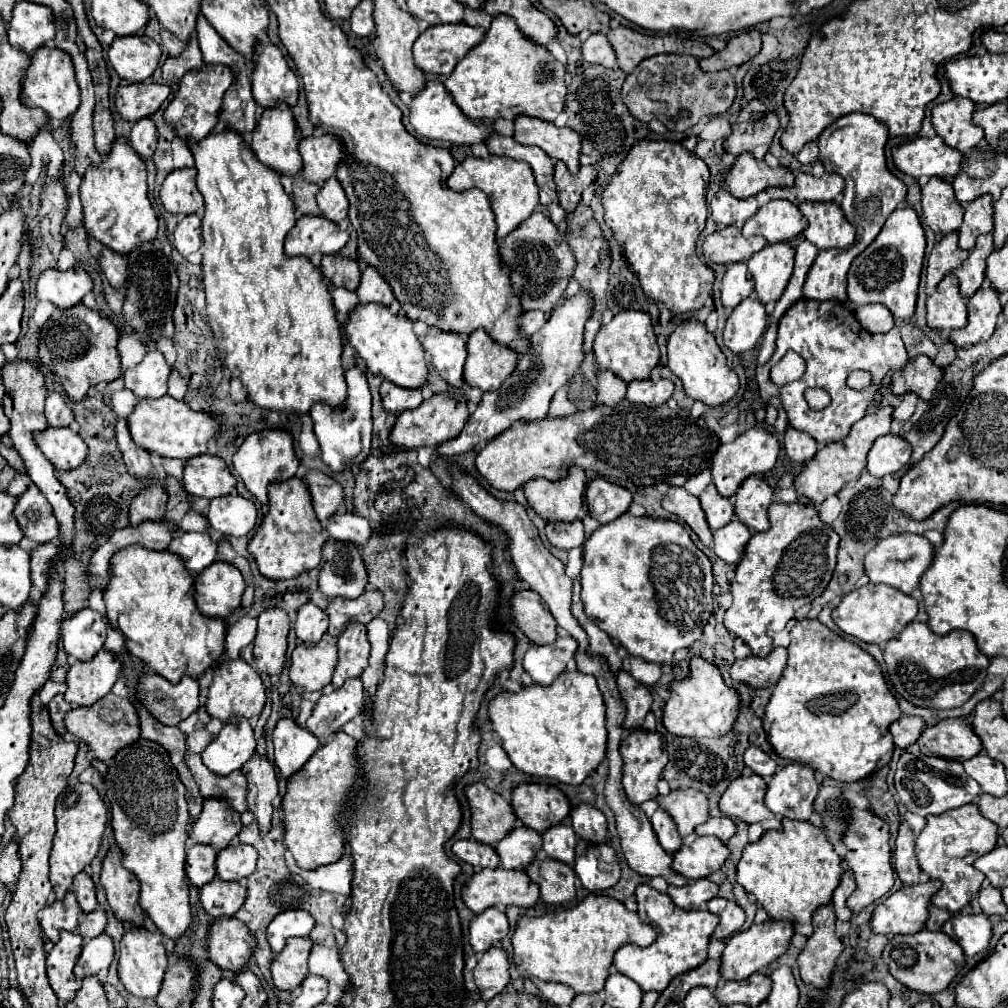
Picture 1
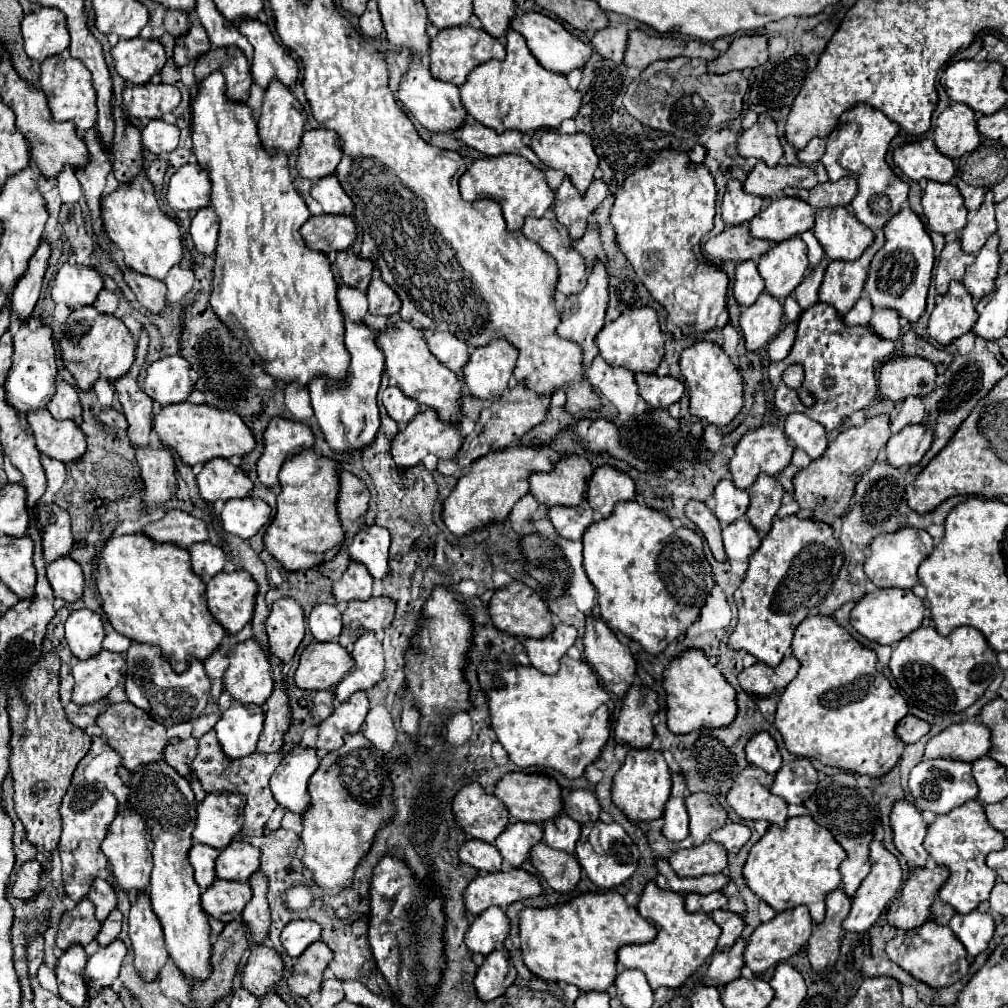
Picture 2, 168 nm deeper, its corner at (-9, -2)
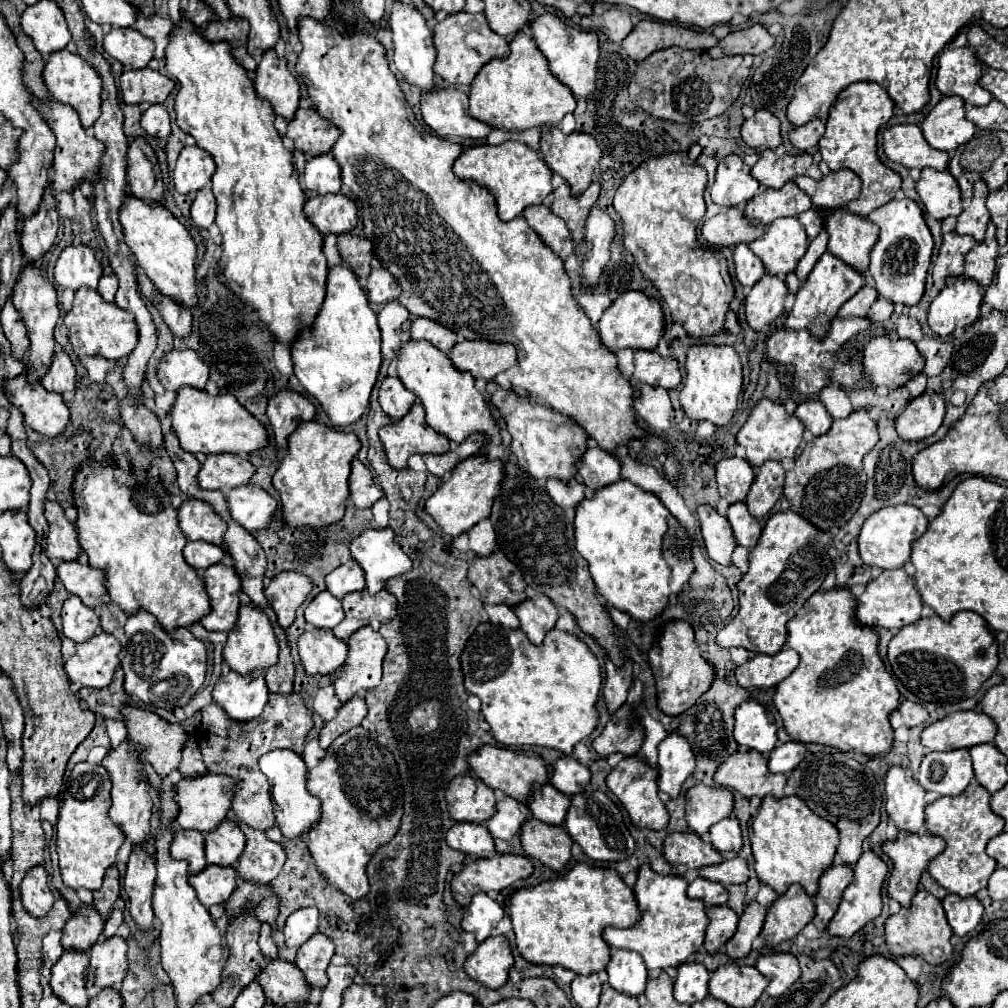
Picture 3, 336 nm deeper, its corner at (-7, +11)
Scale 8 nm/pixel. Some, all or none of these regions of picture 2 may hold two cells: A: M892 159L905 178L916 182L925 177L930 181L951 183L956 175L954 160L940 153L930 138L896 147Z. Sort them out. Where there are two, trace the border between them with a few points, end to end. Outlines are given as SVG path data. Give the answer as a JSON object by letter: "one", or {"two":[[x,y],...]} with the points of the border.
{"A":"one"}

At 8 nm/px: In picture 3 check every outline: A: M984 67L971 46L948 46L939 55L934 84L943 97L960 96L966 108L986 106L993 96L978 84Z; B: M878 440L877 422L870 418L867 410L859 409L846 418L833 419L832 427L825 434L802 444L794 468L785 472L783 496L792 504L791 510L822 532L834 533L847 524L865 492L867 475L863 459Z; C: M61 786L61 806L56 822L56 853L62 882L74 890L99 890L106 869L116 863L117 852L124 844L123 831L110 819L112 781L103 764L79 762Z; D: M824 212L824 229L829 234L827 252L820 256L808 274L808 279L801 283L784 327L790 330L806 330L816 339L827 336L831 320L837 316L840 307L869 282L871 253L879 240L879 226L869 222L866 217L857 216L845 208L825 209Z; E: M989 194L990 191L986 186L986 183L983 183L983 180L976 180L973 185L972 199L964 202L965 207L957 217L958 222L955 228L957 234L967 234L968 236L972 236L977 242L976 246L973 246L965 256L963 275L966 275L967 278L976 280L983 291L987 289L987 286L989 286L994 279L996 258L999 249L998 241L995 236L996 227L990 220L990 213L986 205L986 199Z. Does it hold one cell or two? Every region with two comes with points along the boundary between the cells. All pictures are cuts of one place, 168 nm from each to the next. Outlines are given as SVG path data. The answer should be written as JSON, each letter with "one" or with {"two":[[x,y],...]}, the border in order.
{"A":"one","B":"one","C":"one","D":{"two":[[827,251],[847,263],[867,276]]},"E":{"two":[[991,221],[986,226],[982,240],[977,243]]}}

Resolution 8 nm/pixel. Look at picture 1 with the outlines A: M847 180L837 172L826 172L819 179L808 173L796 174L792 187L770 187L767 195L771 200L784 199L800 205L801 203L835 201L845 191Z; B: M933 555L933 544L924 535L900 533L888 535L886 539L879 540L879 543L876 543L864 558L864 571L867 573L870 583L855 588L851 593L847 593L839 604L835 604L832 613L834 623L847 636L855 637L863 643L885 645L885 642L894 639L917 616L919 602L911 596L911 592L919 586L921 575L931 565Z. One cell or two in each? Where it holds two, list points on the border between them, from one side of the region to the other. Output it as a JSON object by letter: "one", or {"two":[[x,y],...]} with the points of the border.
{"A":"one","B":{"two":[[870,582],[884,583],[894,586],[906,594],[910,594]]}}

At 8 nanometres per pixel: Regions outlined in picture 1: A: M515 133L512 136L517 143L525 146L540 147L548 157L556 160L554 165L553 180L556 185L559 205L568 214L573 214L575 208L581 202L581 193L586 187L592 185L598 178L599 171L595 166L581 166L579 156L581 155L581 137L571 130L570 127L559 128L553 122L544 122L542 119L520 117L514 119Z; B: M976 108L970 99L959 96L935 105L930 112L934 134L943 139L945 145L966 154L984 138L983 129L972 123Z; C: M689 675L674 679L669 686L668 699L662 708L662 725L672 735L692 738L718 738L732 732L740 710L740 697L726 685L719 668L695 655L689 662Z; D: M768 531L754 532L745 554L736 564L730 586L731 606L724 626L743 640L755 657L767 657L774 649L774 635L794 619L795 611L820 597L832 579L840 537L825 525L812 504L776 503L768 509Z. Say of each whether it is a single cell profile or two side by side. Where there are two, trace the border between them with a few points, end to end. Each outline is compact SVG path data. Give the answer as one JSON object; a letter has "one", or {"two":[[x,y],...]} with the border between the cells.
{"A":{"two":[[556,160],[561,161],[573,174],[582,166]]},"B":"one","C":"one","D":"one"}

